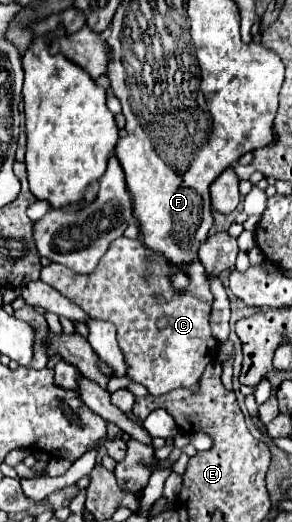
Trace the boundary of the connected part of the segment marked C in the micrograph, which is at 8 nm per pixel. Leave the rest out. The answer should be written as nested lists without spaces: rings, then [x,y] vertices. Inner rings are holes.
[[[118,237],[114,243],[110,243],[106,255],[100,259],[100,265],[96,267],[94,273],[78,275],[58,263],[50,263],[48,267],[42,269],[40,281],[58,289],[62,295],[66,295],[78,307],[82,307],[92,319],[114,323],[118,331],[120,349],[124,351],[126,363],[130,367],[128,377],[132,377],[136,383],[142,383],[150,391],[150,395],[164,395],[178,387],[196,389],[204,367],[216,359],[216,351],[218,351],[218,343],[214,341],[208,327],[212,293],[204,273],[204,265],[198,259],[186,263],[184,273],[188,275],[190,285],[182,293],[174,289],[170,281],[172,273],[174,267],[160,253],[148,249],[140,239]]]

